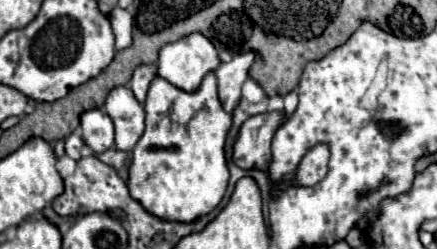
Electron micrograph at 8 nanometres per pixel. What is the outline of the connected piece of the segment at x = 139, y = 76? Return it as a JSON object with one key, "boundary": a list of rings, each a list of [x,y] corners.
{"boundary":[[[139,66],[135,72],[133,72],[133,78],[129,82],[129,88],[133,90],[135,98],[143,104],[145,98],[147,98],[147,92],[149,92],[149,86],[151,86],[151,80],[157,76],[157,68],[155,66]]]}

